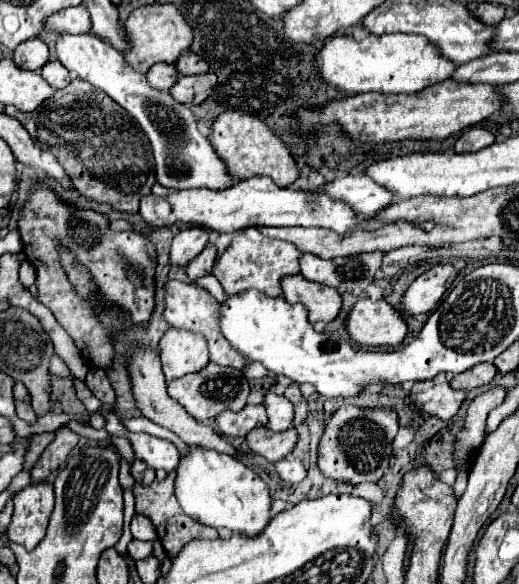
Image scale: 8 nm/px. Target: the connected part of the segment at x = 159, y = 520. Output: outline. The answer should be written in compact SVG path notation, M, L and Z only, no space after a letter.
M168 473L168 477L164 481L152 481L148 487L136 485L134 487L134 497L136 497L136 513L142 513L146 517L150 517L150 521L156 527L158 539L164 545L166 553L170 557L174 557L174 553L178 553L178 549L182 545L186 545L190 539L216 539L218 533L214 527L202 525L198 521L194 521L192 517L188 517L186 513L182 513L176 497L174 497L174 473Z

